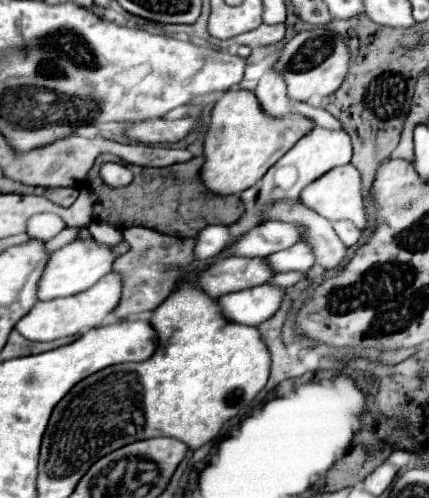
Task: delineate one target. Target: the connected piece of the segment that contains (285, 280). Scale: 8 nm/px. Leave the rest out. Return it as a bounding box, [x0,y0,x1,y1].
[266,273,304,287]

